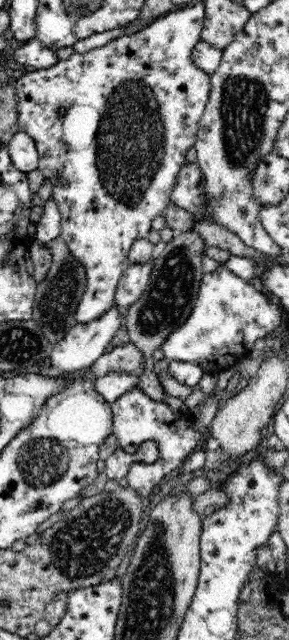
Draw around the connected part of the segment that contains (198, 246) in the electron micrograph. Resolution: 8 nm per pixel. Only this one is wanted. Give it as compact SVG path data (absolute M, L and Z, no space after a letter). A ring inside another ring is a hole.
M194 229L175 233L170 242L166 244L164 252L154 260L149 284L144 294L140 300L136 301L136 304L128 308L128 312L124 315L124 326L128 330L130 340L140 348L146 358L146 370L139 378L138 387L154 401L168 405L168 409L174 413L185 414L188 408L180 398L175 396L169 398L164 392L164 387L155 372L157 362L153 358L153 352L160 348L167 336L186 322L190 316L203 278L202 260L208 248L206 242L200 237L200 233Z

